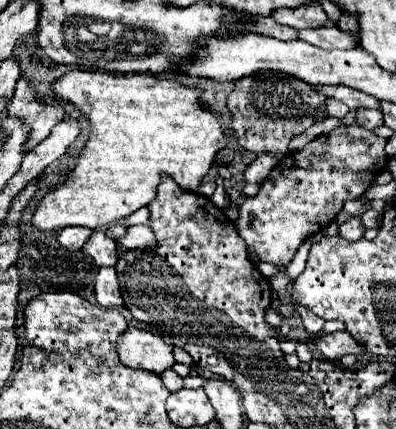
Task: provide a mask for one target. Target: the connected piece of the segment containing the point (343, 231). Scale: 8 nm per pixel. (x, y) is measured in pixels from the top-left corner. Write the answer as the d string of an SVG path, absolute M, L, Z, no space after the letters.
M349 219L343 225L339 225L338 229L339 237L343 237L343 239L347 239L351 243L359 241L363 237L363 233L365 233L365 227L361 225L361 219Z

